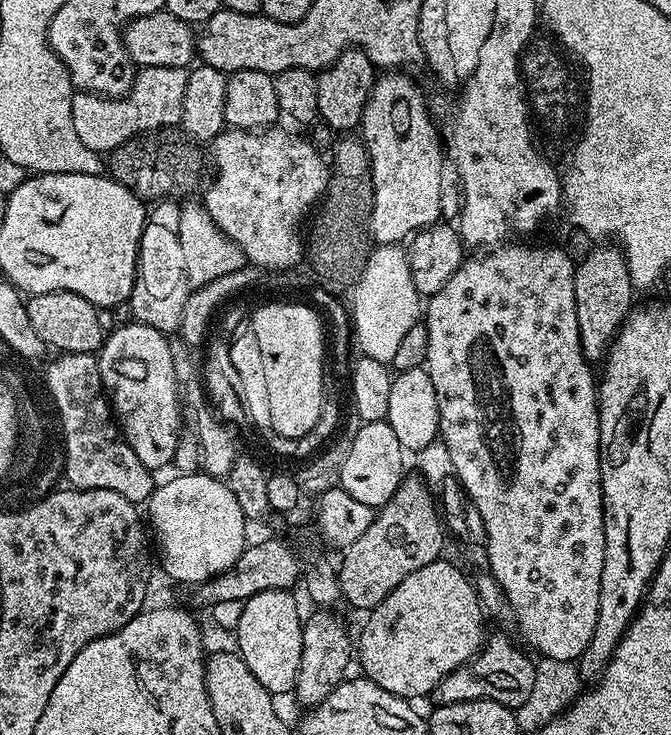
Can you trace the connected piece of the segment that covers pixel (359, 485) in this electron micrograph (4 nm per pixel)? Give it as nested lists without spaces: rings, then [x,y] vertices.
[[[387,420],[363,423],[358,434],[354,435],[349,453],[346,454],[339,487],[344,488],[351,498],[379,510],[386,502],[390,502],[394,490],[398,490],[398,486],[404,481],[406,475],[404,459],[406,459],[404,448],[398,442],[394,430],[390,430]]]

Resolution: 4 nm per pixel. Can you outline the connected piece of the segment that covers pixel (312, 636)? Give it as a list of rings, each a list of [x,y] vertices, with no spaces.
[[[316,610],[312,617],[304,620],[304,629],[302,630],[302,662],[298,662],[298,678],[294,689],[294,697],[300,704],[304,704],[305,709],[312,708],[330,694],[349,675],[348,663],[354,660],[354,640],[348,637],[348,628],[335,616],[332,610]]]

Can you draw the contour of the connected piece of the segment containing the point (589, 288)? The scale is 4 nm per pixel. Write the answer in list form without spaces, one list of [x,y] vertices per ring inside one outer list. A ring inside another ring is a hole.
[[[592,246],[576,264],[574,274],[574,306],[578,314],[578,334],[584,357],[589,362],[603,361],[613,338],[634,306],[634,289],[626,258],[619,247]]]

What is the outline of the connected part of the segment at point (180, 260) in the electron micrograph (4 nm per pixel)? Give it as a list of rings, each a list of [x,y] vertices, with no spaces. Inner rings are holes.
[[[149,219],[140,232],[135,282],[128,299],[133,319],[159,332],[175,333],[180,327],[184,306],[191,291],[177,227],[173,223]]]

